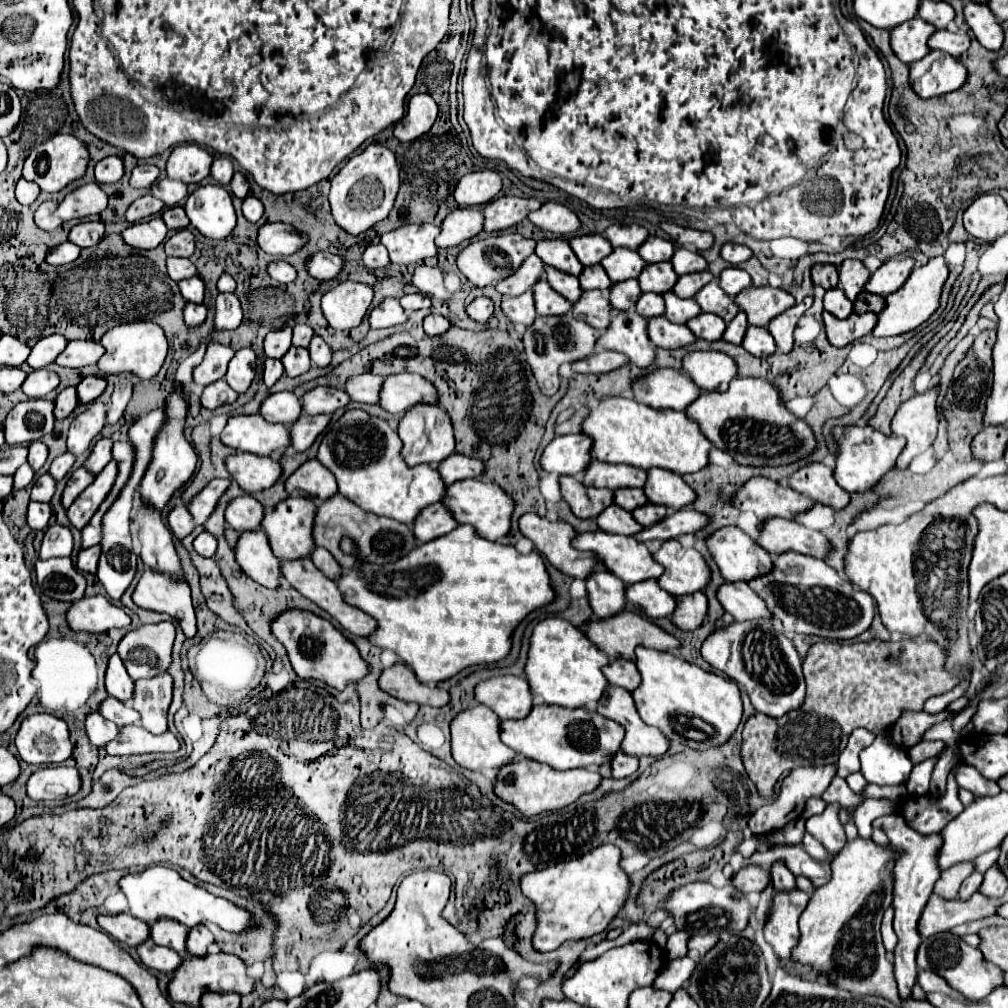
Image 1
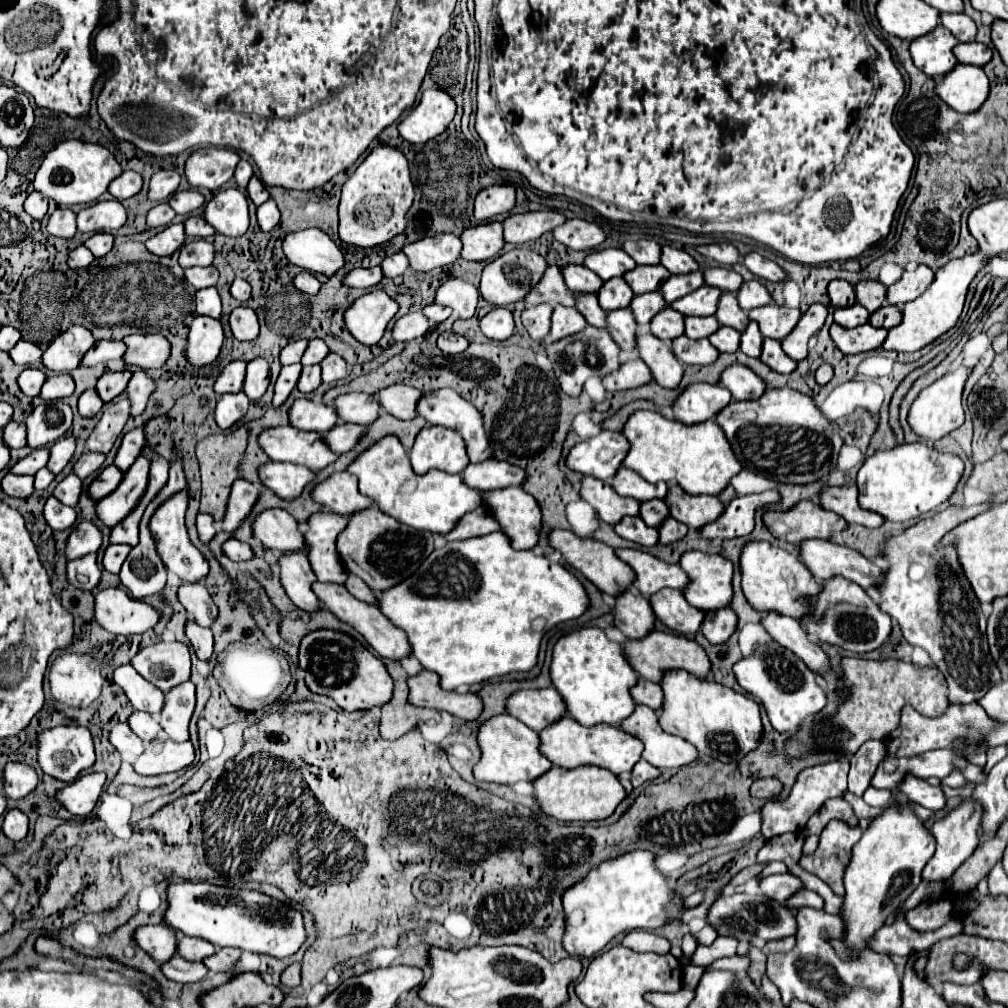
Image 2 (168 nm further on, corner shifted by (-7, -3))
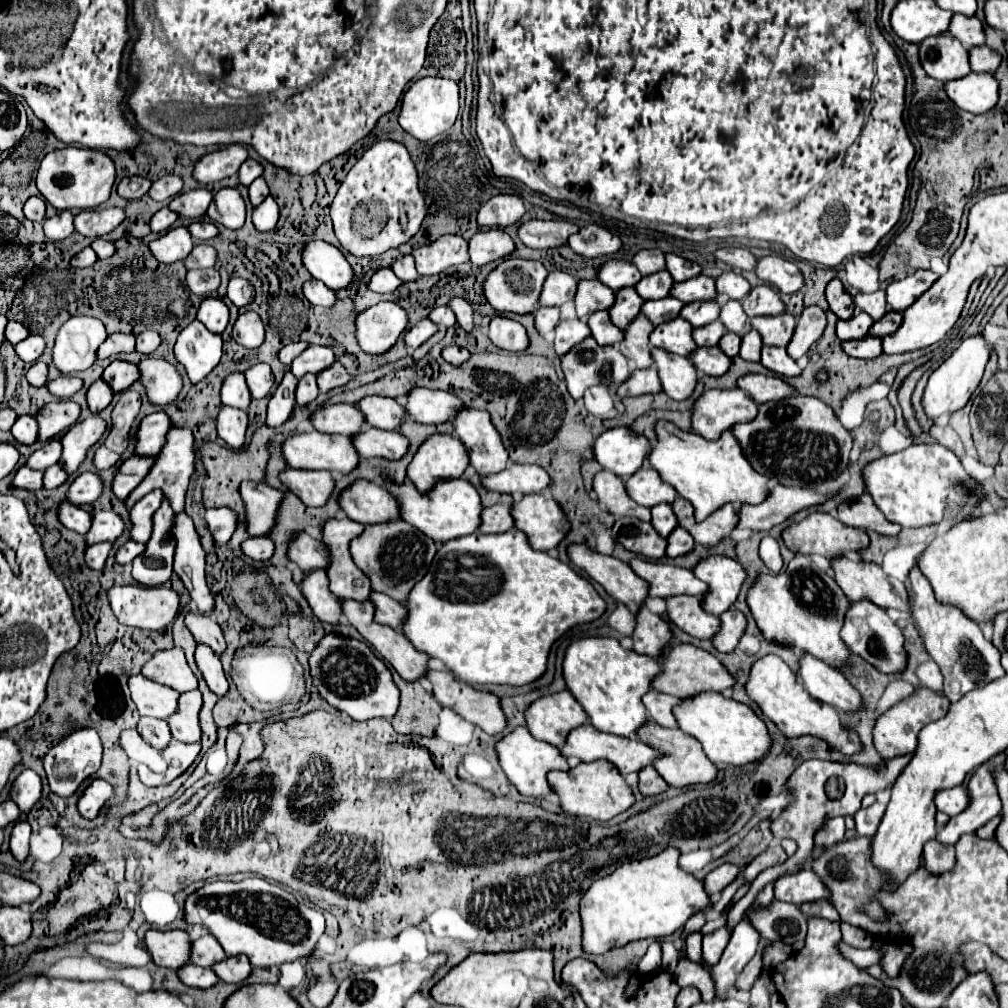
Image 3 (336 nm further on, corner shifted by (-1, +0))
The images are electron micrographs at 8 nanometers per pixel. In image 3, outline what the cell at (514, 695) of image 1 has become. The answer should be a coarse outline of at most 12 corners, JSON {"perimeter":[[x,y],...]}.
{"perimeter":[[564,690],[526,712],[536,740],[562,748],[588,714]]}

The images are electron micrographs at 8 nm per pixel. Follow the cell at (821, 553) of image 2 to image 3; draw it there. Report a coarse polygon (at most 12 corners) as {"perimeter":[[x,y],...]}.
{"perimeter":[[832,562],[852,602],[870,600],[908,612],[908,592],[896,592],[878,564]]}

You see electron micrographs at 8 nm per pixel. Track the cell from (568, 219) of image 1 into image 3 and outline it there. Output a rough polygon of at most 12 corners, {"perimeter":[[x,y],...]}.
{"perimeter":[[590,224],[568,246],[584,258],[616,254],[622,240]]}

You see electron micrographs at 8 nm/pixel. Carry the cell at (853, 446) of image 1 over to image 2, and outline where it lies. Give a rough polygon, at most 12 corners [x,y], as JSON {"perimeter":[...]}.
{"perimeter":[[922,441],[866,457],[858,501],[890,521],[944,503],[964,463]]}

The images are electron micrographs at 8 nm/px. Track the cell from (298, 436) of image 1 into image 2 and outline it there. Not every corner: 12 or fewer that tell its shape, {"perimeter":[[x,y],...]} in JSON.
{"perimeter":[[338,423],[322,435],[334,453],[354,447],[362,425]]}

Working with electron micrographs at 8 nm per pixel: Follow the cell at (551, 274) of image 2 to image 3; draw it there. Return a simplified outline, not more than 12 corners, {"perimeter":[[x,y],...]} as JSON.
{"perimeter":[[548,274],[540,306],[574,300],[578,280],[570,274]]}

